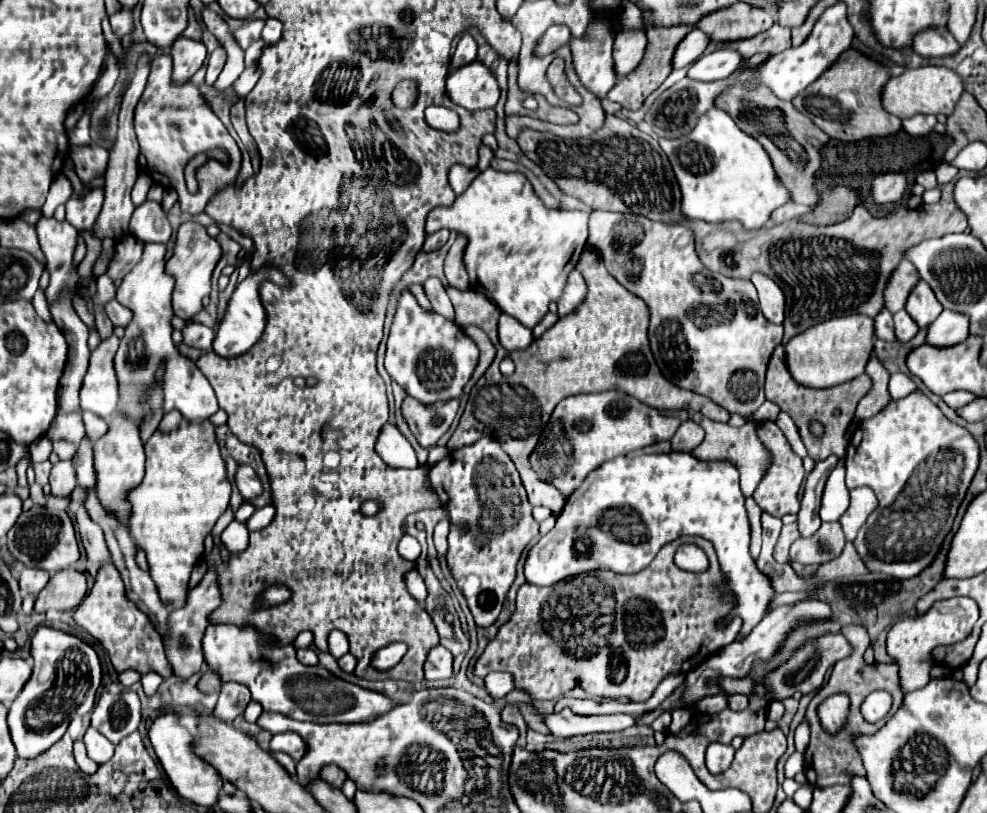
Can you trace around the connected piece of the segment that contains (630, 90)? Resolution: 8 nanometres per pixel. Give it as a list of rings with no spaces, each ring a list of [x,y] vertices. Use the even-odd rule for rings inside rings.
[[[670,26],[670,28],[648,28],[646,30],[646,36],[648,36],[648,46],[646,46],[646,52],[644,52],[644,58],[642,58],[642,64],[638,64],[638,68],[622,78],[618,78],[618,84],[614,84],[614,88],[606,94],[608,100],[612,102],[618,102],[620,106],[628,108],[628,110],[638,110],[642,106],[642,102],[666,80],[666,76],[670,74],[670,58],[672,58],[672,52],[676,48],[676,44],[684,38],[686,32],[690,32],[692,28],[696,26]]]

